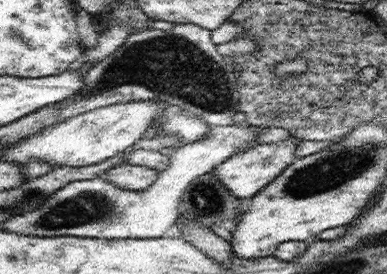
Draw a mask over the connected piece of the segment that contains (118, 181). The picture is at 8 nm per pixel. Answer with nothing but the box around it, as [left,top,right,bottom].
[101,163,158,191]

